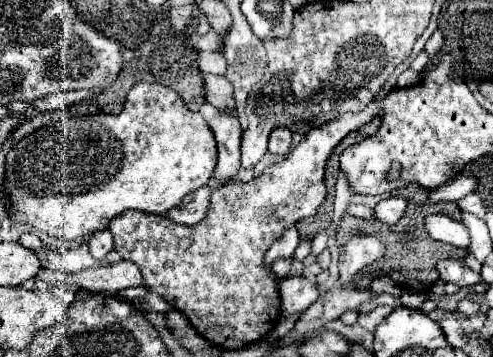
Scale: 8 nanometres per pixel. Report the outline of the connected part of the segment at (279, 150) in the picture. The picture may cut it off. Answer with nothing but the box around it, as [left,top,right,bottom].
[269,127,291,157]

